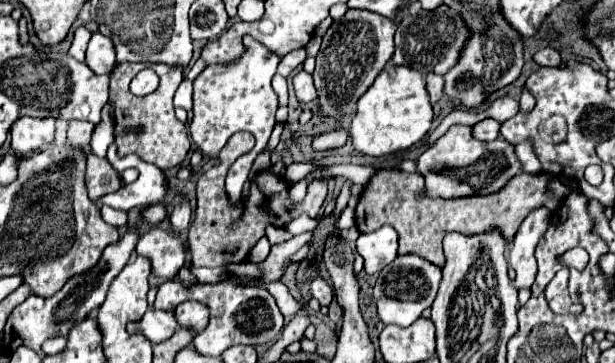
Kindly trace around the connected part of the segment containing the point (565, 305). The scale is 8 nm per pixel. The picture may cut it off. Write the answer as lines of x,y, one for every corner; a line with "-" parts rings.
564,267
556,273
552,283
548,283
546,287
546,301
554,313
580,313
582,311
582,305
574,305
570,301
568,277
570,277
570,271
568,267

